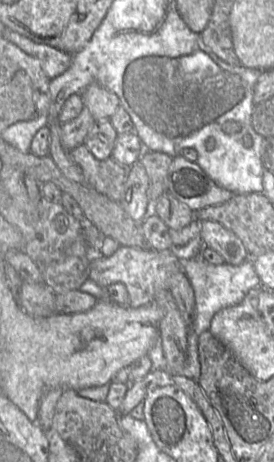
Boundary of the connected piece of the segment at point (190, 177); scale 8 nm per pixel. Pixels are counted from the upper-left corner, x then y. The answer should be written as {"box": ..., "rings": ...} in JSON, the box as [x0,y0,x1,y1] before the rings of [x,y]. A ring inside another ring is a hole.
{"box":[167,155,234,213],"rings":[[[182,155],[172,158],[167,175],[167,191],[194,213],[222,204],[234,195],[219,187],[199,165]]]}

